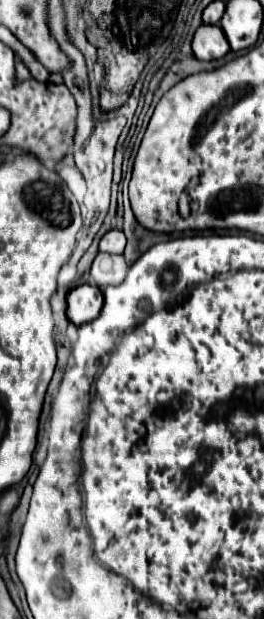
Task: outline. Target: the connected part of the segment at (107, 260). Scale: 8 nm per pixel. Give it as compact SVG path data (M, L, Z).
M98 254L90 270L90 280L94 286L104 290L106 286L122 284L126 278L126 272L128 272L128 266L126 266L124 256Z

